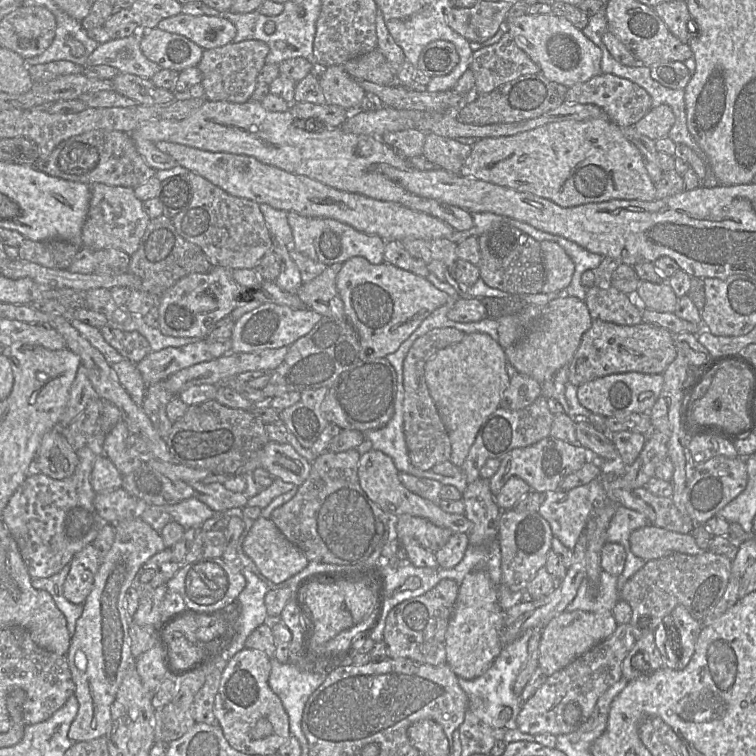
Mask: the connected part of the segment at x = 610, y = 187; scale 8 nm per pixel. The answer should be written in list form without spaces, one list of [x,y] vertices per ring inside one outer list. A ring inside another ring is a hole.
[[[610,119],[565,120],[551,122],[511,136],[477,139],[461,169],[460,175],[473,177],[519,192],[528,192],[549,199],[561,207],[574,207],[613,199],[656,199],[655,183],[645,167],[640,150]]]

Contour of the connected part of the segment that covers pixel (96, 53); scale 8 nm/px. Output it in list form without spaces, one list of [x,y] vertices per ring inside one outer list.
[[[140,34],[99,44],[86,60],[86,67],[107,65],[122,74],[151,80],[162,68],[149,60],[140,49]]]

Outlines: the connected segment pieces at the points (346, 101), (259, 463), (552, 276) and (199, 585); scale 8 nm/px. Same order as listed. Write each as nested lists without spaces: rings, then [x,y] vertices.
[[[329,66],[324,69],[319,77],[319,84],[328,103],[340,106],[348,112],[360,110],[366,92],[342,66]]]
[[[269,441],[256,457],[242,467],[242,474],[252,473],[257,468],[263,468],[272,476],[300,487],[309,477],[312,463],[299,455],[289,443]]]
[[[544,240],[540,249],[545,268],[544,294],[564,291],[572,280],[575,264],[565,250],[556,242]]]
[[[222,558],[206,559],[181,565],[176,575],[168,581],[169,592],[179,593],[188,611],[197,615],[212,615],[237,601],[246,586],[246,579],[236,569],[232,569]]]

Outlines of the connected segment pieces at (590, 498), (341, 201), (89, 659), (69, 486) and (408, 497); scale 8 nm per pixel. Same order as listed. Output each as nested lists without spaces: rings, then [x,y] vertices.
[[[595,479],[586,485],[569,491],[557,490],[546,494],[546,499],[540,506],[538,513],[550,524],[553,536],[573,551],[580,534],[586,526],[590,512],[599,502],[608,498],[600,479]]]
[[[165,141],[158,142],[156,147],[170,155],[179,166],[202,176],[232,196],[258,204],[268,204],[275,209],[295,212],[309,218],[338,220],[360,232],[378,235],[386,241],[401,241],[405,238],[451,240],[451,235],[455,231],[445,221],[424,212],[412,210],[399,203],[337,190],[306,176],[263,164],[251,156],[204,151]]]
[[[142,518],[125,519],[114,525],[115,537],[111,549],[101,561],[94,576],[93,588],[83,603],[83,612],[76,622],[76,630],[71,637],[69,650],[66,654],[68,666],[75,684],[75,692],[79,710],[73,720],[68,738],[74,742],[84,742],[99,737],[105,737],[110,729],[111,711],[117,690],[131,665],[136,659],[131,654],[129,623],[125,611],[125,597],[139,569],[156,553],[166,549],[159,532],[155,531]]]
[[[100,418],[98,421],[98,426],[96,427],[96,430],[90,440],[87,442],[87,444],[80,448],[78,451],[76,451],[76,454],[78,456],[78,464],[75,469],[75,472],[68,478],[57,480],[48,477],[47,475],[44,475],[42,473],[26,477],[25,480],[21,483],[21,485],[16,489],[16,491],[13,493],[11,498],[9,499],[6,507],[3,510],[2,515],[2,522],[5,525],[6,529],[11,534],[12,538],[17,544],[17,547],[19,549],[19,552],[21,554],[21,557],[26,565],[27,571],[31,578],[48,578],[56,573],[58,573],[65,565],[70,563],[74,555],[79,552],[81,549],[83,549],[85,546],[92,544],[92,542],[97,537],[100,529],[104,526],[104,524],[107,524],[97,513],[93,501],[94,497],[96,495],[95,491],[93,490],[93,487],[91,485],[91,472],[94,466],[95,461],[98,457],[104,455],[103,454],[103,444],[105,441],[107,433],[105,433],[100,428]]]
[[[371,449],[360,455],[358,462],[358,478],[363,491],[384,512],[396,516],[409,514],[429,520],[439,527],[448,528],[455,533],[469,533],[472,522],[463,514],[444,512],[437,504],[409,491],[399,480],[399,470],[393,459],[380,450]]]

